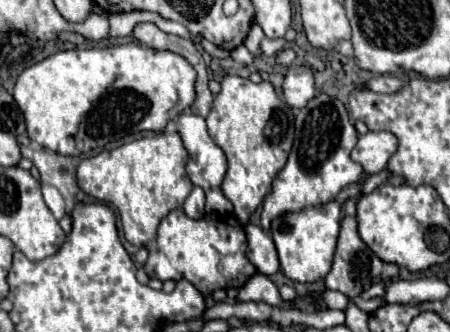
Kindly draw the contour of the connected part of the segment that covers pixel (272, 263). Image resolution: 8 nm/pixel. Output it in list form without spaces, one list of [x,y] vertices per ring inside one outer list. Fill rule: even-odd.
[[[254,224],[246,226],[246,234],[248,234],[248,260],[252,260],[254,268],[262,274],[266,276],[276,274],[280,270],[280,262],[274,240],[260,226]]]

